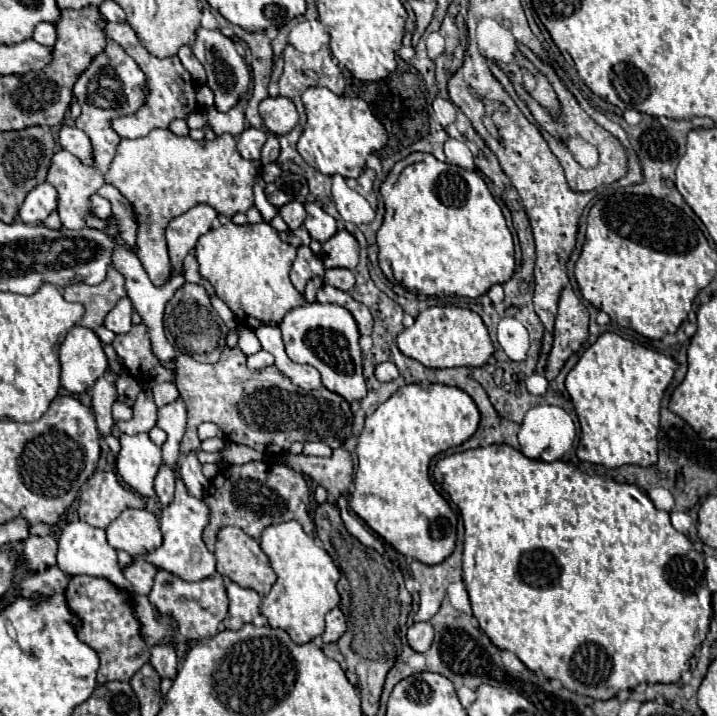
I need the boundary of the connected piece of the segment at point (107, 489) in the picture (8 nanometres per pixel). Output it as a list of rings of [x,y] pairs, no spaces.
[[[96,472],[80,490],[80,520],[96,528],[106,528],[126,508],[144,508],[144,500],[130,488],[124,488],[114,472]]]

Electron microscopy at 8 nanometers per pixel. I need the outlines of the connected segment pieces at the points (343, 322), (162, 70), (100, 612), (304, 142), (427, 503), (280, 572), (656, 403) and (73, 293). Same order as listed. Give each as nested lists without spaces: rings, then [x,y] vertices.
[[[306,304],[288,312],[280,324],[286,354],[300,364],[310,364],[322,374],[322,384],[344,396],[348,402],[366,396],[366,382],[362,376],[362,350],[358,344],[360,332],[354,316],[338,304]]]
[[[106,22],[104,26],[106,36],[114,42],[118,42],[134,60],[136,64],[144,70],[146,80],[148,80],[148,94],[146,94],[146,104],[134,114],[134,116],[124,116],[114,120],[112,128],[122,136],[122,138],[140,138],[146,136],[148,132],[156,130],[156,128],[168,128],[168,124],[174,118],[188,118],[190,112],[198,110],[198,102],[196,102],[196,86],[192,76],[186,72],[186,68],[182,66],[178,56],[168,56],[168,58],[156,58],[152,56],[140,42],[136,32],[132,30],[130,24],[112,24]]]
[[[72,576],[68,588],[64,590],[68,608],[82,620],[78,638],[94,648],[100,656],[98,668],[98,686],[112,680],[128,682],[148,660],[150,648],[140,636],[140,622],[132,612],[130,592],[114,586],[110,580],[90,578],[90,576]]]
[[[308,88],[302,94],[306,108],[306,126],[298,142],[300,156],[322,174],[340,174],[344,178],[358,178],[364,170],[366,158],[378,152],[388,136],[384,126],[372,114],[368,104],[362,98],[348,98],[330,92],[328,88]]]
[[[408,384],[398,388],[396,394],[382,402],[376,412],[366,418],[364,430],[356,446],[358,470],[354,476],[354,492],[350,494],[350,508],[400,554],[416,558],[424,564],[440,564],[442,560],[446,560],[454,552],[458,516],[440,496],[440,492],[432,486],[428,466],[436,454],[466,442],[476,432],[478,422],[478,406],[464,390],[456,386]]]
[[[296,520],[268,526],[260,538],[260,546],[278,576],[272,590],[264,596],[260,612],[272,628],[286,630],[296,644],[314,640],[324,632],[324,616],[340,604],[340,594],[336,590],[340,570],[334,566],[328,552],[320,548]]]
[[[612,332],[602,334],[566,376],[566,388],[582,428],[576,456],[606,468],[654,464],[658,460],[660,402],[676,368],[678,364],[660,352]]]
[[[110,268],[108,276],[102,284],[96,284],[96,286],[70,284],[70,286],[64,288],[64,298],[66,300],[80,302],[86,308],[86,314],[80,320],[80,326],[90,328],[90,330],[96,330],[98,326],[102,326],[106,314],[124,296],[126,296],[124,276],[116,268]]]

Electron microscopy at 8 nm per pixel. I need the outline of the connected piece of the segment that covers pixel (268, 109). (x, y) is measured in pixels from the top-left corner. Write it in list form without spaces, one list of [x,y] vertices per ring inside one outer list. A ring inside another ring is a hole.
[[[284,96],[262,100],[260,116],[264,126],[274,134],[288,134],[298,124],[298,112]]]

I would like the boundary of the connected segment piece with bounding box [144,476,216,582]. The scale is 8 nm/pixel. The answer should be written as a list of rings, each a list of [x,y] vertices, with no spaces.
[[[176,476],[174,502],[170,506],[166,506],[162,510],[162,516],[160,516],[160,530],[164,534],[164,542],[158,550],[146,554],[144,560],[150,560],[158,568],[172,572],[186,582],[200,582],[204,578],[214,576],[216,574],[216,558],[206,548],[204,540],[202,540],[202,532],[208,526],[208,522],[210,522],[210,508],[206,506],[206,502],[190,496],[182,478]]]

